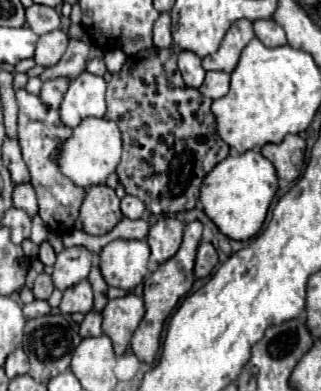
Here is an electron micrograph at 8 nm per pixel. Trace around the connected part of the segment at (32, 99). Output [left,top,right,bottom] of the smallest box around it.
[16,90,86,236]

